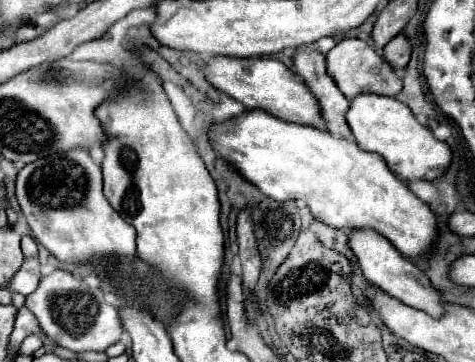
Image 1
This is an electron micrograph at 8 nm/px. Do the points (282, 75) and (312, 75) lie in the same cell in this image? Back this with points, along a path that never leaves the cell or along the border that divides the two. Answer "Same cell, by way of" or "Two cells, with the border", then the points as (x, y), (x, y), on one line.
Two cells, with the border (293, 68), (294, 72), (305, 82), (309, 91), (313, 93), (318, 101), (321, 115), (326, 123), (325, 129)

